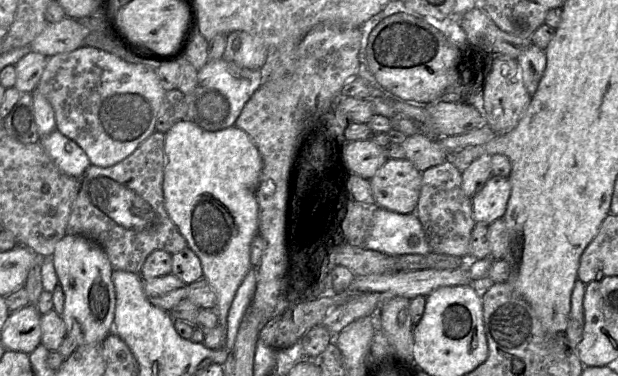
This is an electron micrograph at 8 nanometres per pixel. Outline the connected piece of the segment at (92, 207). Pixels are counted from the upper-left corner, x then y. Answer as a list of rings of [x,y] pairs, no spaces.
[[[156,130],[132,154],[115,165],[98,167],[90,164],[79,178],[79,191],[66,227],[67,234],[83,236],[100,245],[113,270],[137,274],[140,274],[146,258],[153,251],[164,250],[173,255],[188,247],[186,239],[170,219],[164,206],[165,164],[165,133]]]

